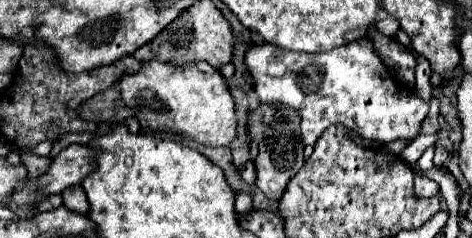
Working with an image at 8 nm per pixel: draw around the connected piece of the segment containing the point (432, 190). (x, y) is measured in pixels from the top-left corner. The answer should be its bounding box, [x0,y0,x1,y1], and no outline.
[414,175,440,197]

